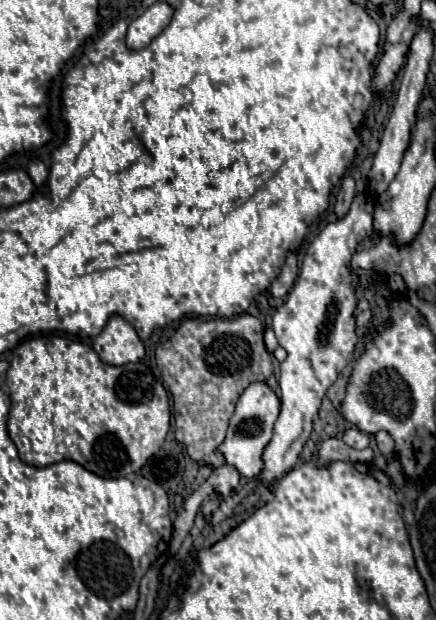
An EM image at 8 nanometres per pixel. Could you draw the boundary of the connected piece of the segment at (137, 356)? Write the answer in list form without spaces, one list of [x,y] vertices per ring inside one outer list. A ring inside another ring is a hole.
[[[120,316],[110,318],[104,332],[94,338],[92,346],[100,360],[112,366],[138,362],[146,354],[144,344],[134,332],[134,328],[126,320],[120,320]]]

